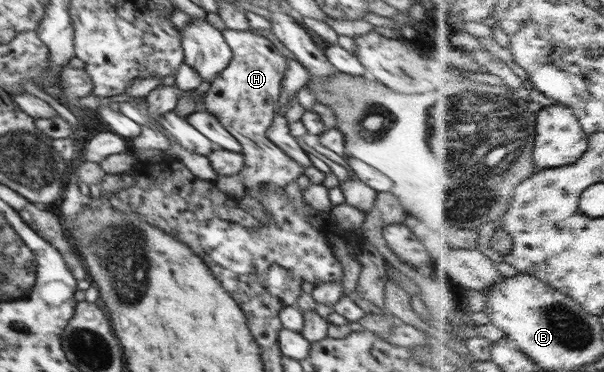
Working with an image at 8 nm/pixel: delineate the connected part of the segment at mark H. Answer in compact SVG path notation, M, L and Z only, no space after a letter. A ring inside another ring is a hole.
M226 29L223 37L233 56L226 69L214 81L203 87L205 95L205 115L214 115L243 146L245 164L238 173L246 195L257 199L256 189L268 189L276 193L298 179L303 167L281 151L267 138L267 129L272 125L273 116L281 95L280 82L288 69L287 57L279 52L271 42L251 30L236 31Z

